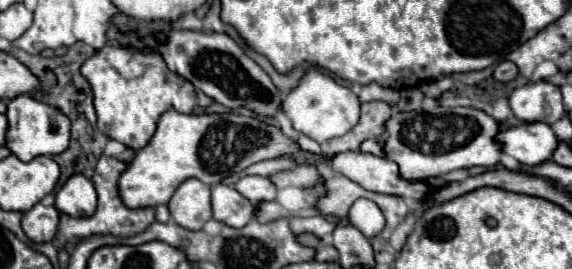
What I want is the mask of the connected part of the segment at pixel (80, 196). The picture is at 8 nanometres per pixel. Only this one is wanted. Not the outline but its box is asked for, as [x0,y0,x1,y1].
[54,175,96,217]

